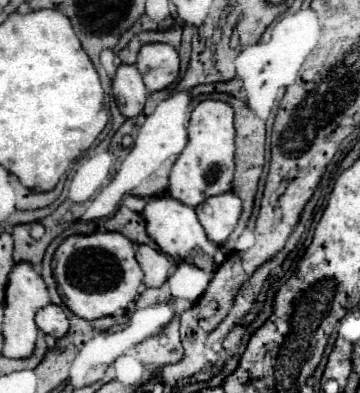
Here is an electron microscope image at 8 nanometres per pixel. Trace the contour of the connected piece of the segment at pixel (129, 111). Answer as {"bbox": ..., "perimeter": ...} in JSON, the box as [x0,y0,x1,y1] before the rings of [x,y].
{"bbox":[112,66,148,118],"perimeter":[[[120,66],[116,70],[112,90],[114,90],[114,96],[116,96],[118,108],[126,118],[134,118],[144,110],[148,90],[142,82],[140,72],[134,66]]]}

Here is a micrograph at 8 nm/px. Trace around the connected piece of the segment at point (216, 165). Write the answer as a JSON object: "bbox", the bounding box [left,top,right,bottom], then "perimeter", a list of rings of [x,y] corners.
{"bbox":[170,100,234,208],"perimeter":[[[202,100],[190,118],[190,140],[178,156],[170,174],[170,196],[186,206],[196,208],[210,196],[230,190],[234,178],[234,110],[220,100]]]}

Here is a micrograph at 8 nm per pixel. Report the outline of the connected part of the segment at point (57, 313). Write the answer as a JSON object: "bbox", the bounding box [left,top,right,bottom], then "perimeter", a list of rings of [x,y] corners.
{"bbox":[36,304,68,338],"perimeter":[[[48,304],[44,306],[38,314],[36,314],[36,324],[44,334],[50,334],[52,338],[62,338],[68,334],[68,318],[64,314],[64,310],[56,304]]]}

